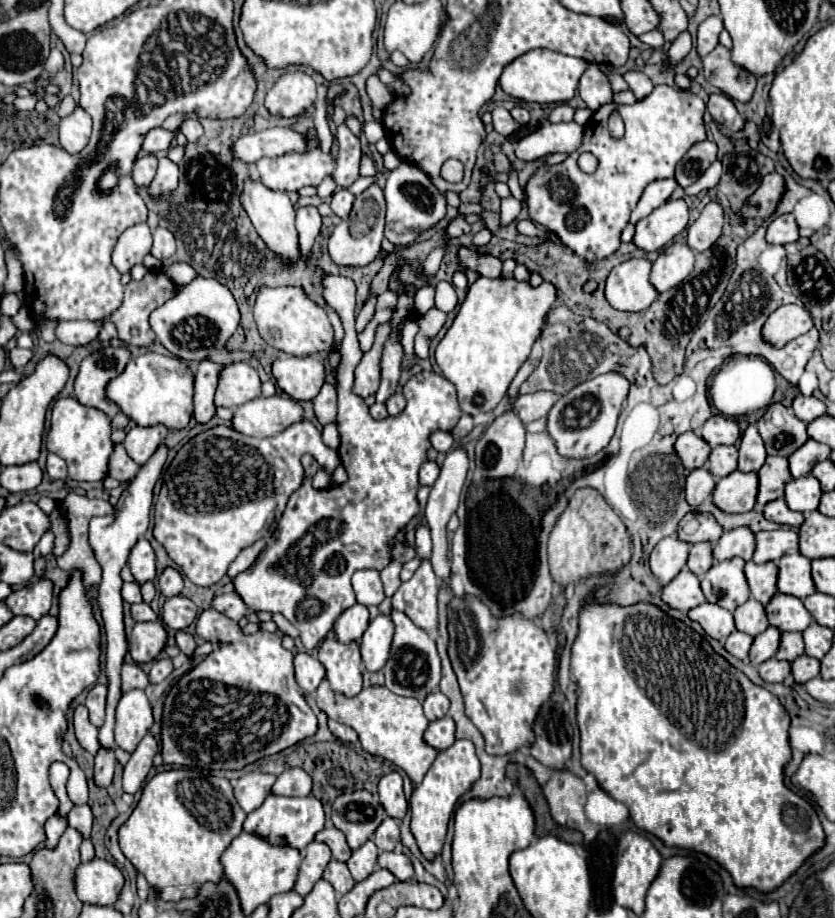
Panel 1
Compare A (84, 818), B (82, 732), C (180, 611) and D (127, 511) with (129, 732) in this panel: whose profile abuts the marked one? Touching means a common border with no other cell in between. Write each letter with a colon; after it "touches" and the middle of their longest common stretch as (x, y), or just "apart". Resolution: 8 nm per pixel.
A: apart
B: apart
C: apart
D: touches (115, 720)

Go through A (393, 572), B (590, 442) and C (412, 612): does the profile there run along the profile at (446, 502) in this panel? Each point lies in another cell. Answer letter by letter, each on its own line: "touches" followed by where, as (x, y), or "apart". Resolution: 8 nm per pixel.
A: apart
B: apart
C: touches (434, 571)

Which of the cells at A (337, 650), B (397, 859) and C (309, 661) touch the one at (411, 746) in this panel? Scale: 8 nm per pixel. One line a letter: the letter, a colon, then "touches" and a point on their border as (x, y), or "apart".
A: touches (341, 693)
B: apart
C: touches (319, 684)

